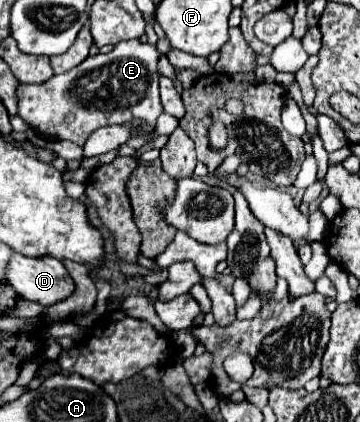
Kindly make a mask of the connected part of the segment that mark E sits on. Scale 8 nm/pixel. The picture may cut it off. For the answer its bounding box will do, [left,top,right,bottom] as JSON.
[17,40,163,146]

